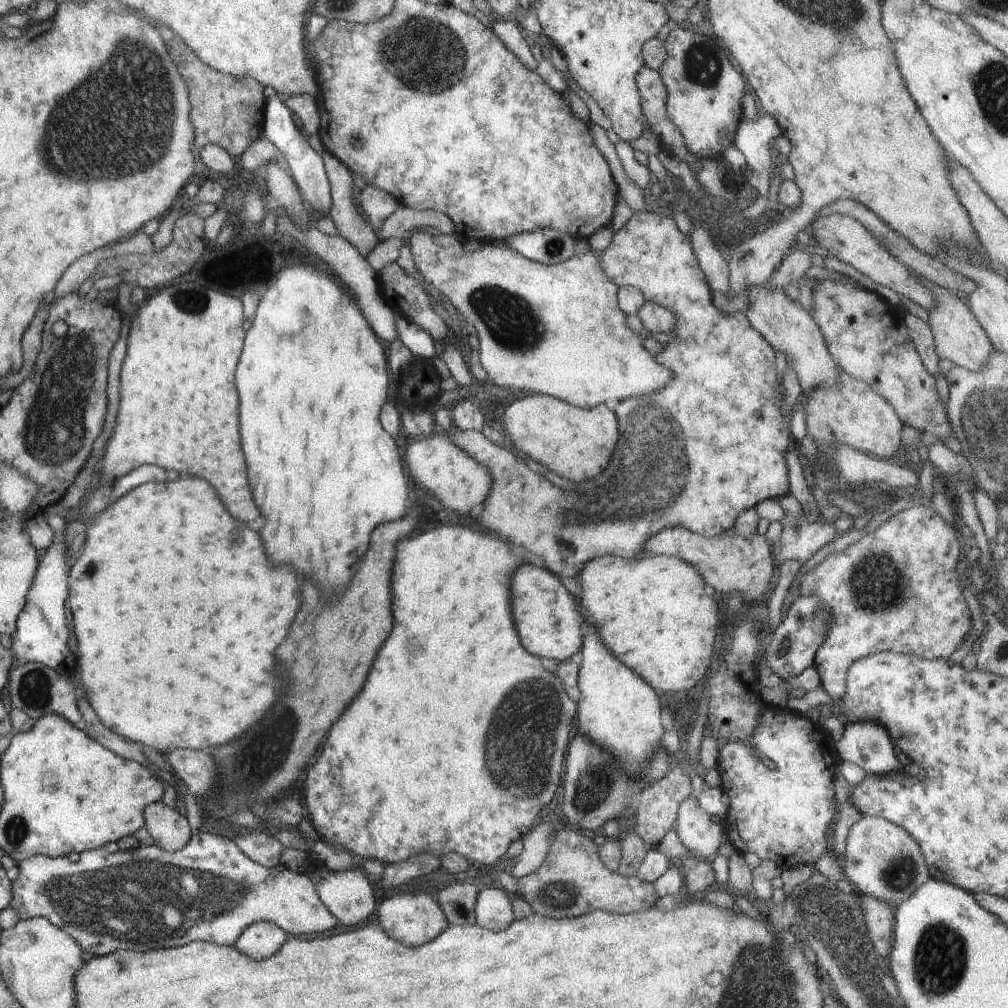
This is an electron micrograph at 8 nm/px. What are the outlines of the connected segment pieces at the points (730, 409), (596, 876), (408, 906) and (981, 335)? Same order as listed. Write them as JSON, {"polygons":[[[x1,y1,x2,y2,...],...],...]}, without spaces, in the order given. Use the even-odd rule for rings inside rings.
{"polygons":[[[648,211,642,213,635,212,613,234,610,245,599,252,599,254,604,274,617,287,636,287,644,295,646,301,656,303,658,306,664,307,675,314,675,327,671,332,672,339,667,344,664,344,664,347,656,354,653,354,655,361,664,366,664,368,667,368,673,377,670,377,661,389,656,389,651,393,637,397,625,398,624,402,614,401,614,404,608,406,610,410,614,410,614,414,618,416,618,424,620,424,620,442,618,442,618,446,614,450,616,456,612,456,610,466,607,466,592,480,578,485,578,491,572,494,569,491,556,488,554,484,548,482,535,469,530,469,524,461,518,459,514,451,493,443,481,431,465,431,457,427,448,433,446,432,446,436,449,436,451,441,460,447,460,450,469,454,469,457,473,458,476,462,482,463,487,468,488,474,492,477,493,485,491,486,489,495,480,505,480,508,482,508,482,512,480,512,480,524,482,526,480,526,480,529,490,533,496,532,496,535,502,536,504,540,508,540,512,544,518,544,518,546,524,546,526,550,538,554,540,558,544,558,544,564,548,564,546,568,559,578,565,576,576,577,586,561,600,558,604,555,614,555,629,559,634,558,635,555,642,555,643,544,647,538,668,527,681,526,692,532,704,534,704,536,716,536,722,530,732,532,736,517,740,513,748,509,754,509,763,500,777,499,789,493,785,454,793,446,793,443,791,441,792,436,789,432,788,422,786,422,785,416,780,413,780,406,782,406,785,395,779,374,776,371,775,350,764,340,764,337,759,332,754,330,746,313,740,311,725,313,713,303,712,288,707,283,707,280,704,279,696,255,692,252,689,238,678,230,676,221,671,216,661,216,656,213,649,213],[558,540,560,542,570,542,574,546,574,550,572,548,554,548,554,546,560,544]],[[572,828,554,831,545,864,536,872,517,880,521,898,535,913,562,919,592,911,625,915,654,907,658,896,653,884,642,882,637,876,625,877,612,872,600,860,597,848,590,836,584,836]],[[398,894,384,900,378,908,377,922,388,936,404,942,406,946,426,944,440,936,450,925,438,902,426,894]],[[915,271,913,276,917,277,917,280,933,294,933,307,927,310,927,323,933,334,938,361,950,360,950,362,954,362,954,364,966,370,977,371,988,362,988,357,990,357,991,350,994,348,976,317,970,312,969,307,956,297,954,292,945,291,943,287,934,285,932,281]]]}

